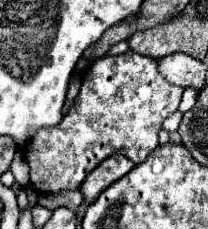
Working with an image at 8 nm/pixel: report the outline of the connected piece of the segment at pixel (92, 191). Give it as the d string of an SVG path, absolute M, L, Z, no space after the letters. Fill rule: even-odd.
M123 154L105 158L91 174L87 174L87 182L83 182L83 186L79 188L83 198L87 202L93 202L107 186L111 186L115 180L123 178L133 166L135 164L127 158L123 158Z

